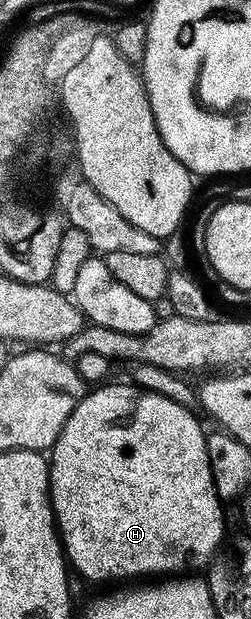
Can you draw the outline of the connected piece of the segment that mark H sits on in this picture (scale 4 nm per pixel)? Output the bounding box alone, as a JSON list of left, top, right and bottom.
[48,383,225,583]

